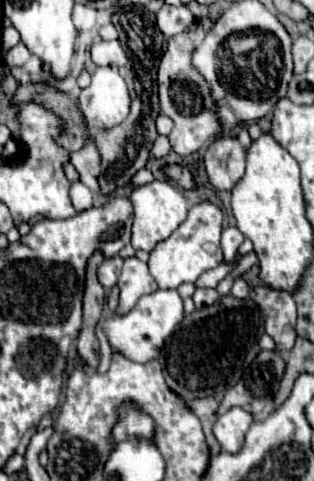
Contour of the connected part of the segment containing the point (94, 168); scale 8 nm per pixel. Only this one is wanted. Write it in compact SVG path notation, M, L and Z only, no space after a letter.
M87 140L87 144L81 150L71 152L71 164L77 168L81 182L99 198L97 178L99 178L99 170L101 170L101 156L99 156L93 140Z

